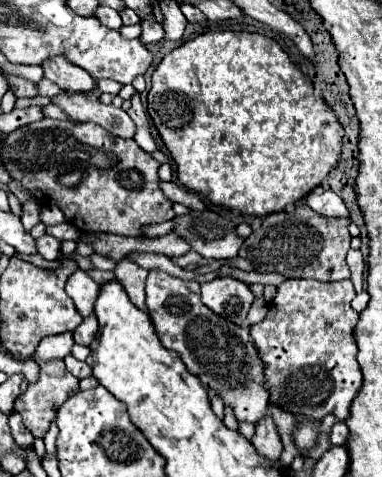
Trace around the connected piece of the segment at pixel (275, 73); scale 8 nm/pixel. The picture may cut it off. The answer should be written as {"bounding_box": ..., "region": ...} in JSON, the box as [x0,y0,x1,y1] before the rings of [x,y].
{"bounding_box":[147,30,341,216],"region":[[[225,30],[225,32],[207,32],[207,34],[201,34],[201,36],[185,42],[183,46],[175,48],[171,54],[167,54],[155,68],[155,72],[151,76],[151,90],[149,90],[147,100],[149,100],[147,112],[153,118],[159,138],[163,140],[165,148],[169,150],[171,158],[177,164],[179,184],[191,192],[205,196],[215,206],[223,206],[229,210],[237,208],[243,216],[269,216],[273,212],[283,212],[289,204],[297,204],[315,186],[319,186],[319,182],[337,164],[337,158],[341,152],[341,124],[339,124],[337,116],[331,112],[331,108],[321,98],[313,96],[313,86],[305,80],[301,70],[291,64],[289,56],[281,50],[281,46],[273,38],[263,34]]]}

